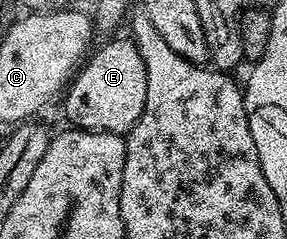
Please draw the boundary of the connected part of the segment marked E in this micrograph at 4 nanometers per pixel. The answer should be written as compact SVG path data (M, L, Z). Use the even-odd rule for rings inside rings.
M123 37L105 42L99 50L96 48L66 86L65 96L62 98L63 113L71 120L68 122L74 128L91 129L94 133L126 135L143 114L147 90L145 62L134 41Z

